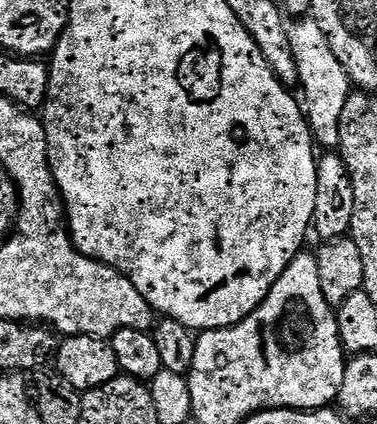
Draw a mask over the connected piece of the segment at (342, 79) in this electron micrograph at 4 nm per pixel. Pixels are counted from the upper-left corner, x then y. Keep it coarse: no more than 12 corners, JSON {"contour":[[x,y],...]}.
{"contour":[[324,35],[298,47],[300,89],[321,148],[342,141],[350,76]]}

